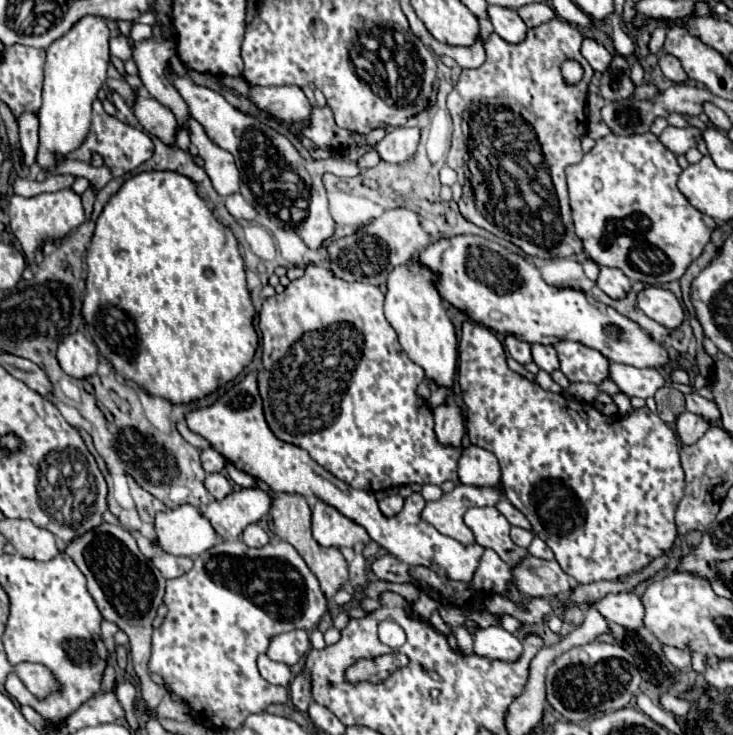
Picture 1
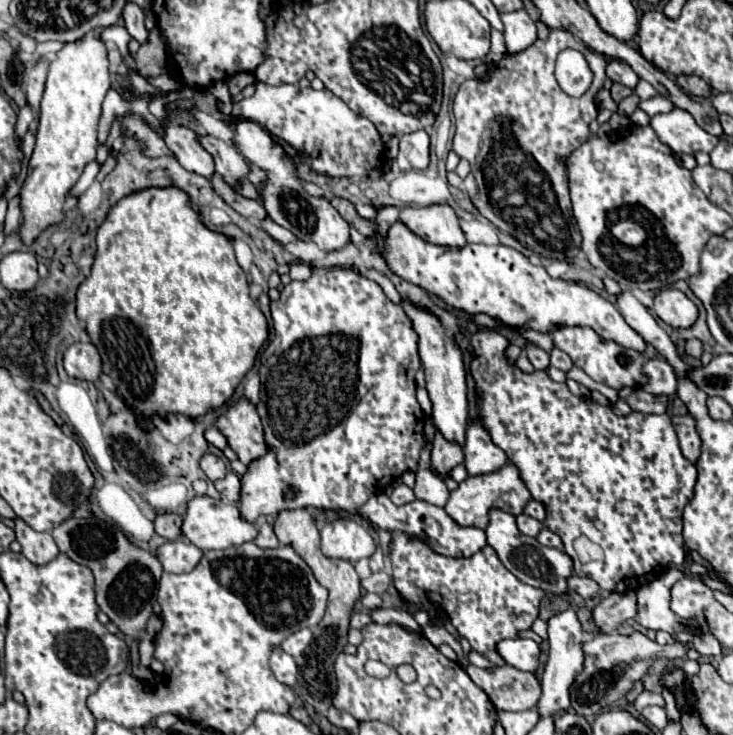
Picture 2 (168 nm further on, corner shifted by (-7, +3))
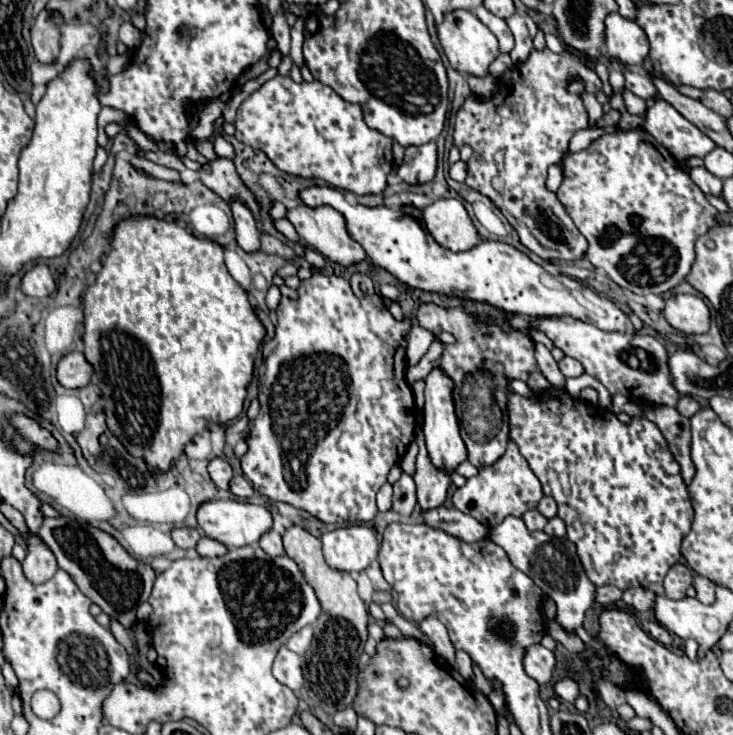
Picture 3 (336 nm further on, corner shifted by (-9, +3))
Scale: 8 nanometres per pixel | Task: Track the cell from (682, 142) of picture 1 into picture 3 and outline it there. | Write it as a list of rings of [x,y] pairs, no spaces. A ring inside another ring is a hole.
[[[658,99],[646,111],[644,129],[662,143],[678,161],[690,157],[706,157],[716,143],[706,137],[696,125],[684,119],[668,101]]]

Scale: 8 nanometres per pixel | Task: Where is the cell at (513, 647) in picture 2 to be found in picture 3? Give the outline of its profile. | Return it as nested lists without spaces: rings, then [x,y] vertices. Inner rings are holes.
[[[540,643],[538,645],[530,645],[526,647],[524,653],[524,671],[536,681],[536,683],[548,683],[554,671],[556,659],[554,653],[544,649]]]

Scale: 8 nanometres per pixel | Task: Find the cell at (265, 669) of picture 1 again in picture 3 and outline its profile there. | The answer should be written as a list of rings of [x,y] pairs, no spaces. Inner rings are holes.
[[[280,647],[276,659],[274,659],[274,669],[272,669],[274,677],[290,687],[292,691],[300,689],[302,683],[304,683],[304,677],[302,677],[302,663],[300,663],[300,657],[296,653],[292,653],[290,649],[286,647]]]

